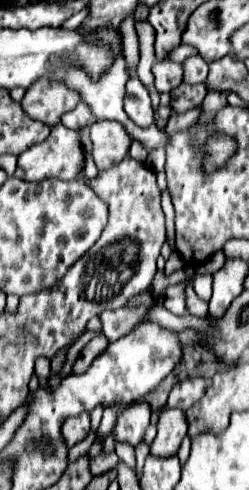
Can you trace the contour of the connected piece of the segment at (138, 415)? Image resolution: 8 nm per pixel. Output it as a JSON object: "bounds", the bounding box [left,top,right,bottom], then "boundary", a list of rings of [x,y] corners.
{"bounds":[114,403,150,447],"boundary":[[[132,403],[126,409],[122,409],[114,435],[116,441],[130,443],[132,447],[140,445],[144,441],[144,431],[150,423],[150,409],[144,403]]]}

